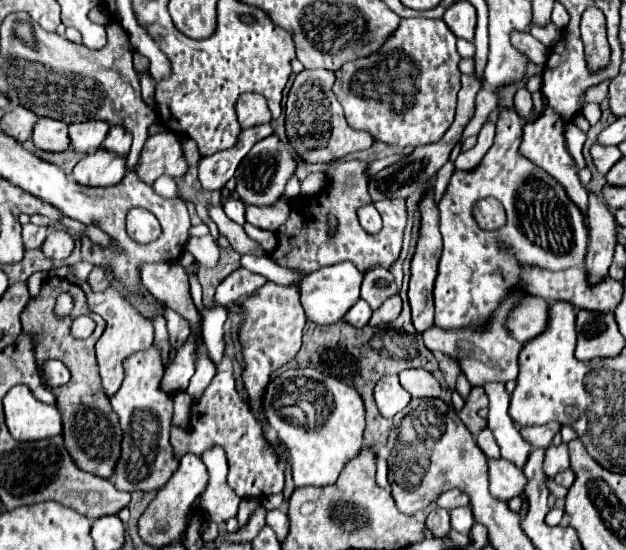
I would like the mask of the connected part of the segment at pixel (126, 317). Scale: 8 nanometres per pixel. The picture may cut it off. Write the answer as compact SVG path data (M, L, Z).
M68 276L66 279L84 290L90 310L98 312L106 320L104 336L96 342L96 362L98 362L98 370L100 370L100 378L102 378L102 386L104 386L106 394L114 396L118 392L122 380L124 380L124 360L128 356L132 356L136 352L142 352L142 350L148 350L152 346L152 338L154 338L152 322L146 320L144 316L140 316L124 300L124 296L118 296L118 292L114 292L112 288L94 294L86 281L77 282L74 276Z

